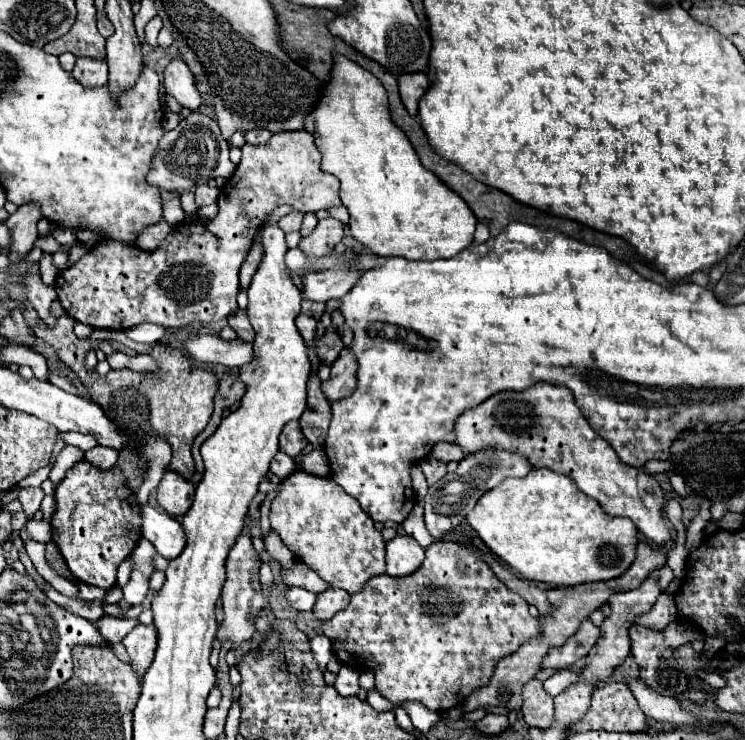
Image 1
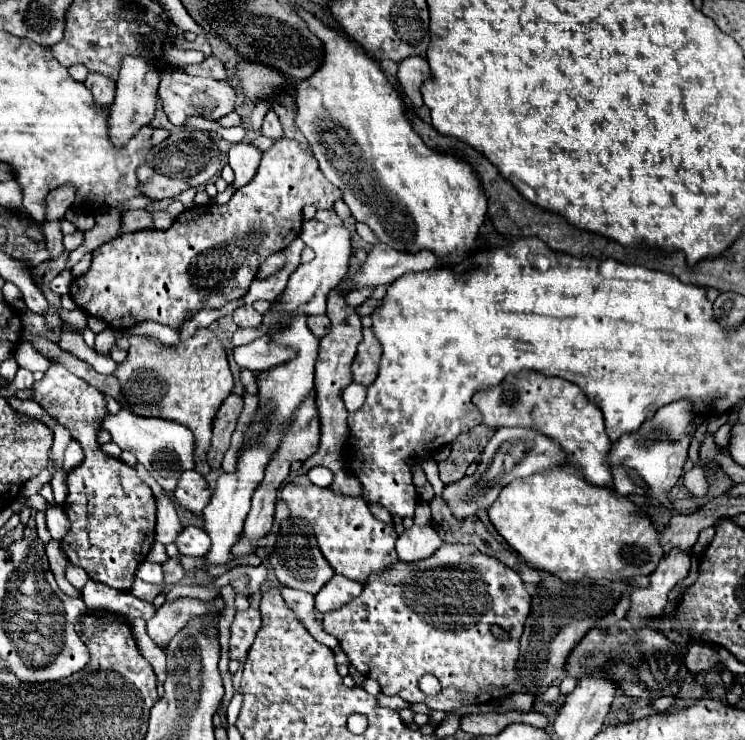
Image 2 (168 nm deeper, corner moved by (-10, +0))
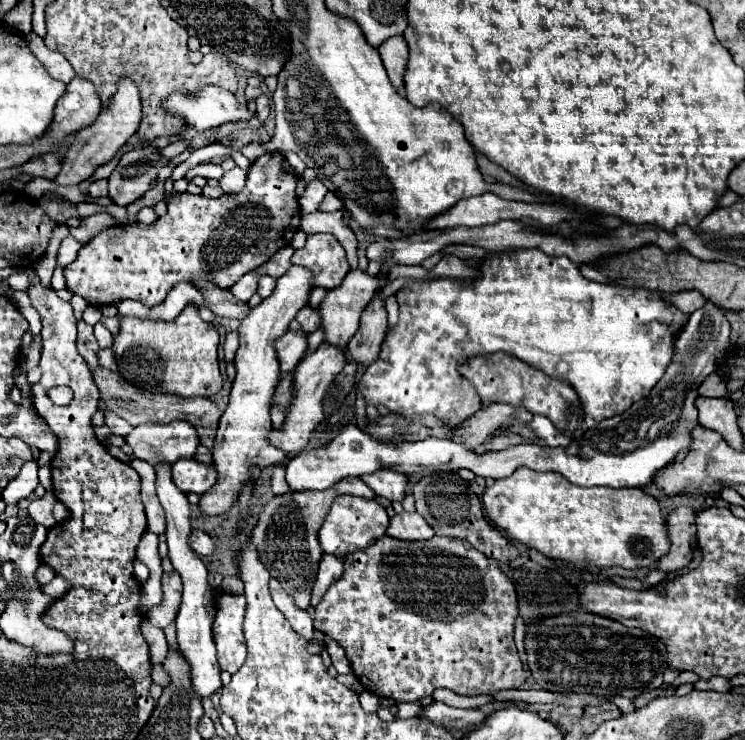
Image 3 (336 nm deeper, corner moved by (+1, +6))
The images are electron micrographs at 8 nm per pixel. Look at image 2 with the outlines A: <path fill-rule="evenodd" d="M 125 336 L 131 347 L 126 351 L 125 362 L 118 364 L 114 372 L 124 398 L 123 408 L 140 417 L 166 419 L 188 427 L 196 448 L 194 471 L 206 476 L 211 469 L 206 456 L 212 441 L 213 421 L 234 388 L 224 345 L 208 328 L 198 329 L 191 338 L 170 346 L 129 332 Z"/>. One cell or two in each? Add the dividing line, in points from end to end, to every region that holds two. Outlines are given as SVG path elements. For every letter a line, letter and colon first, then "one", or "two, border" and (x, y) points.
A: one

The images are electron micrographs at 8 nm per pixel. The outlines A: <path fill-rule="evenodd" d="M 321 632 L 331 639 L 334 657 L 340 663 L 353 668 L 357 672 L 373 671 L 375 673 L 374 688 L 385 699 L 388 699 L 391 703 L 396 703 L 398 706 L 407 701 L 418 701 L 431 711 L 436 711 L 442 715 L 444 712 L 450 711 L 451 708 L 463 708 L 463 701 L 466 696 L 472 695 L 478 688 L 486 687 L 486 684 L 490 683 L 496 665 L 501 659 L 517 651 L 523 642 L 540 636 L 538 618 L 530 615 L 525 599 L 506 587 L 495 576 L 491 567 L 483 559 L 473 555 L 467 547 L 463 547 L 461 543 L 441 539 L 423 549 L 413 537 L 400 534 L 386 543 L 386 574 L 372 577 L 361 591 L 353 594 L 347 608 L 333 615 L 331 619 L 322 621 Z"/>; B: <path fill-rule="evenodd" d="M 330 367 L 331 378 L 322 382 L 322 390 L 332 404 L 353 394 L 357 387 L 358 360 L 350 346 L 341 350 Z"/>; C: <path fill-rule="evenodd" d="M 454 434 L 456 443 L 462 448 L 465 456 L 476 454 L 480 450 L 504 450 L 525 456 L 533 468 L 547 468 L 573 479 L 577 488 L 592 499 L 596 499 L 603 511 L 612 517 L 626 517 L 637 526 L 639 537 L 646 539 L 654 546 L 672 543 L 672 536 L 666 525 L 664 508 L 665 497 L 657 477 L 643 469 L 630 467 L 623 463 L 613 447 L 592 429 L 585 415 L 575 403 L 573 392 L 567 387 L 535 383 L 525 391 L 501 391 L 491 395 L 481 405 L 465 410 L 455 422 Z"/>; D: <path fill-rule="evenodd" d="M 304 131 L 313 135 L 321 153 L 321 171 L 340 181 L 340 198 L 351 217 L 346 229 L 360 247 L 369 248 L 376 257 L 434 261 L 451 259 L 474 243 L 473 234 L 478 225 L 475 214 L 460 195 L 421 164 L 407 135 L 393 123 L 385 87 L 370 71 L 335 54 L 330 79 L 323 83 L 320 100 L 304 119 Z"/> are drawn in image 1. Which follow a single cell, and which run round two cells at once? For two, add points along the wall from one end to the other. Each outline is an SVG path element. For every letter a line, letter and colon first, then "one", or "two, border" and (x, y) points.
A: two, border (426, 549), (424, 559), (412, 573), (402, 577), (385, 574)
B: one
C: one
D: one

